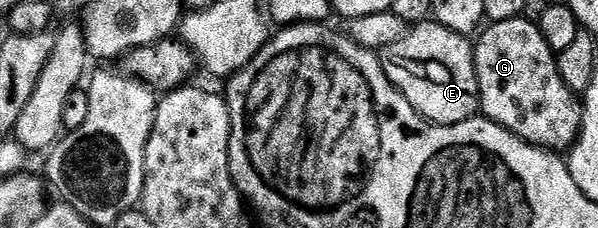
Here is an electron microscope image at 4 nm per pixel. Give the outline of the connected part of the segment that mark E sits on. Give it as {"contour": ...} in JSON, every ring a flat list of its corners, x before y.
{"contour":[[430,20,414,25,409,33,403,36,403,40,380,51,379,57,381,67,384,68,385,75,389,77,393,87,417,109,418,114,426,122,439,126,450,126,459,124,468,118,478,117,481,108,479,80,473,59,474,49,474,43,466,35,451,32,440,26,435,20]]}

